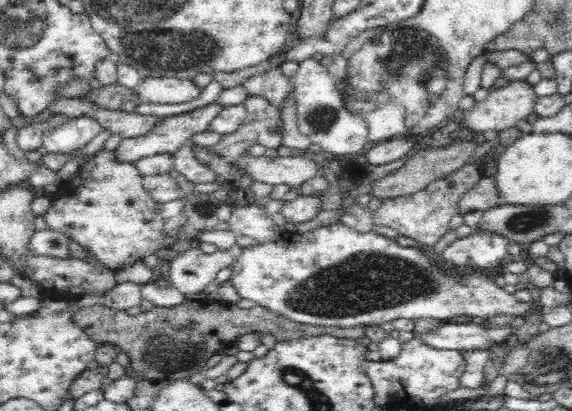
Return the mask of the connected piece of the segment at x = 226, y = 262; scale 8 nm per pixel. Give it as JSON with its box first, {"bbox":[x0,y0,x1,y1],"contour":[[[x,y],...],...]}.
{"bbox":[164,244,241,296],"contour":[[[234,244],[225,251],[216,250],[206,254],[200,248],[190,248],[178,253],[169,265],[169,276],[164,280],[173,285],[184,296],[200,293],[216,279],[216,274],[224,267],[231,267],[239,256],[241,247]]]}

